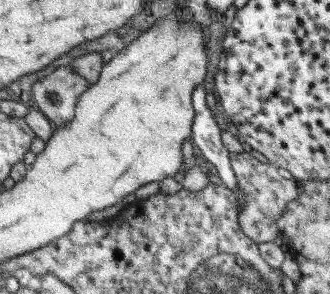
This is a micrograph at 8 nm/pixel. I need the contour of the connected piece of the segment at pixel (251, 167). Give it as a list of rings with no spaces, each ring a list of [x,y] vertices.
[[[231,152],[228,159],[238,189],[243,192],[245,199],[243,208],[239,208],[237,214],[238,225],[242,232],[251,238],[251,241],[273,242],[280,232],[275,222],[281,218],[281,212],[286,204],[301,193],[305,181],[283,179],[271,164],[259,163],[257,159],[245,152]]]

